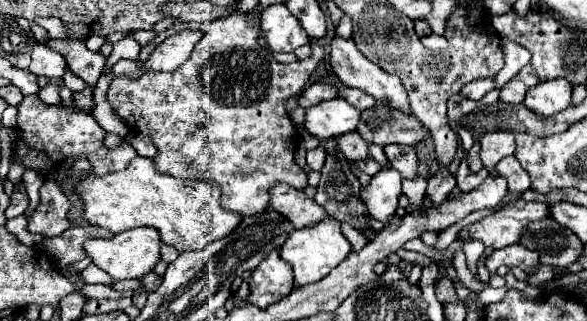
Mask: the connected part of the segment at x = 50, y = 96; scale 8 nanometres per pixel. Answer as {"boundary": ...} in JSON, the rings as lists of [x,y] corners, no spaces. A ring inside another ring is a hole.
{"boundary":[[[53,83],[41,87],[39,97],[41,97],[45,103],[51,103],[51,105],[59,105],[59,103],[61,103],[61,99],[59,99],[59,87],[53,85]]]}

